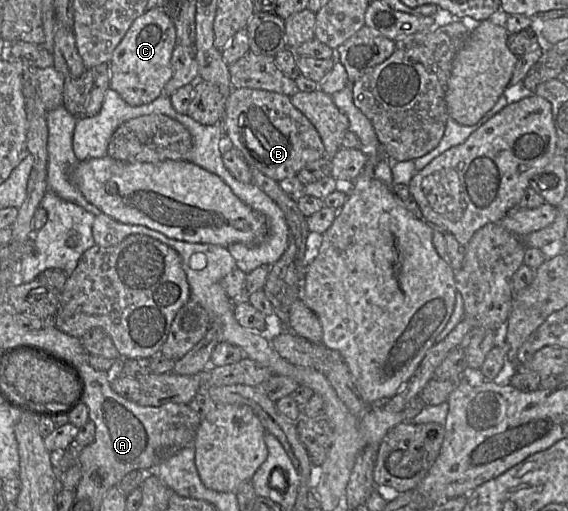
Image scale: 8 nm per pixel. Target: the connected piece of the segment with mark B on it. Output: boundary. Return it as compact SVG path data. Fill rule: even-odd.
M250 88L233 89L228 99L226 100L223 125L225 129L225 140L229 141L229 145L237 149L242 154L242 157L250 165L250 167L257 168L264 175L277 182L280 182L288 177L296 176L297 173L308 163L316 161L325 155L325 147L323 141L314 125L296 107L293 106L290 97L283 94ZM249 133L252 133L254 135L254 137L252 137L252 139L254 140L254 147L251 147L250 144L247 142L247 134Z

